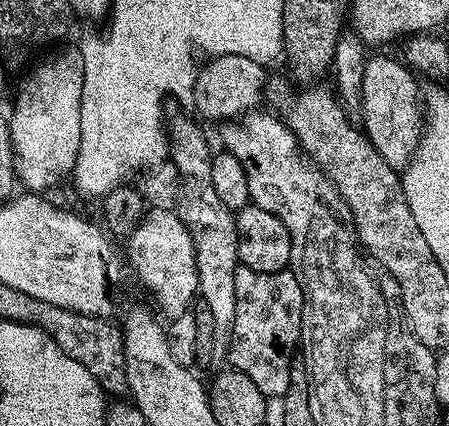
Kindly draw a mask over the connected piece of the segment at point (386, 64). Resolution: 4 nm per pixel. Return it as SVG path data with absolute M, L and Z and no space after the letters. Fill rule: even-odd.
M371 54L363 63L358 107L363 112L361 128L377 154L381 154L387 165L396 170L405 169L415 157L419 140L425 131L421 119L421 92L419 96L419 84L415 80L418 80L416 73L402 59Z

